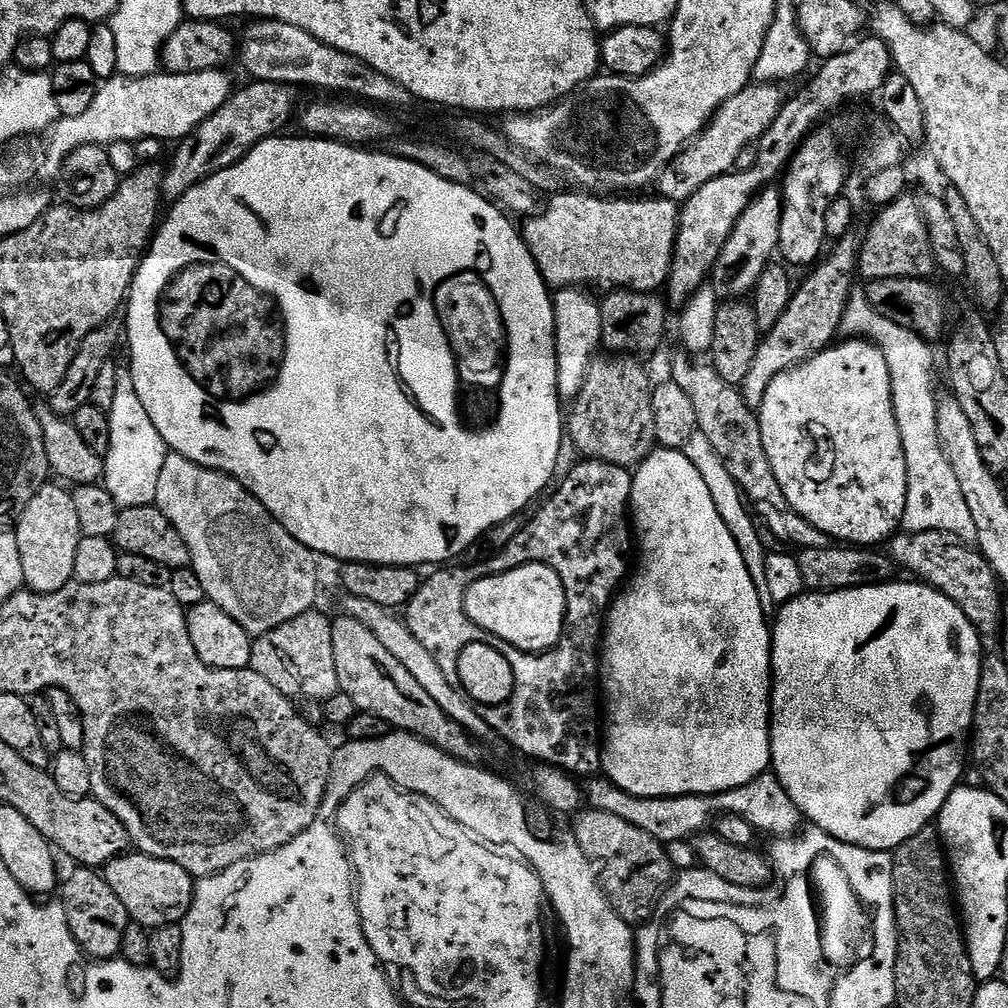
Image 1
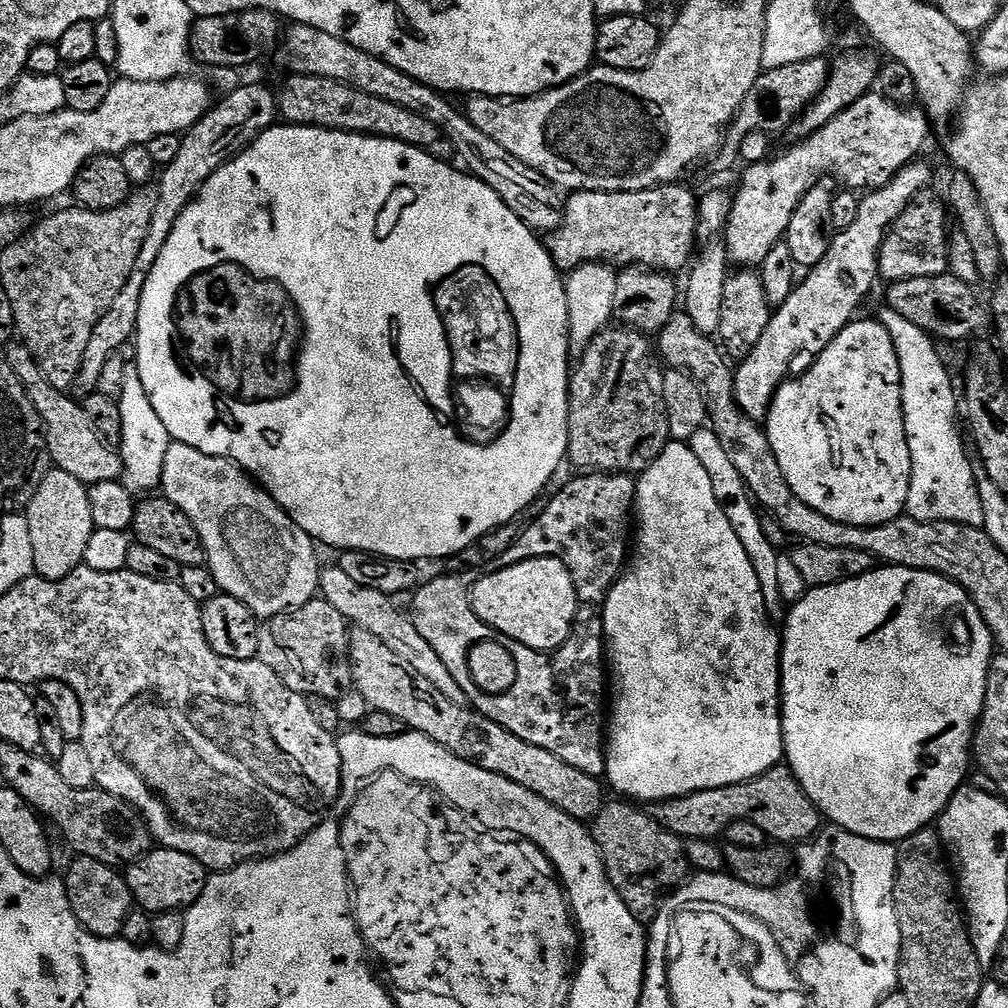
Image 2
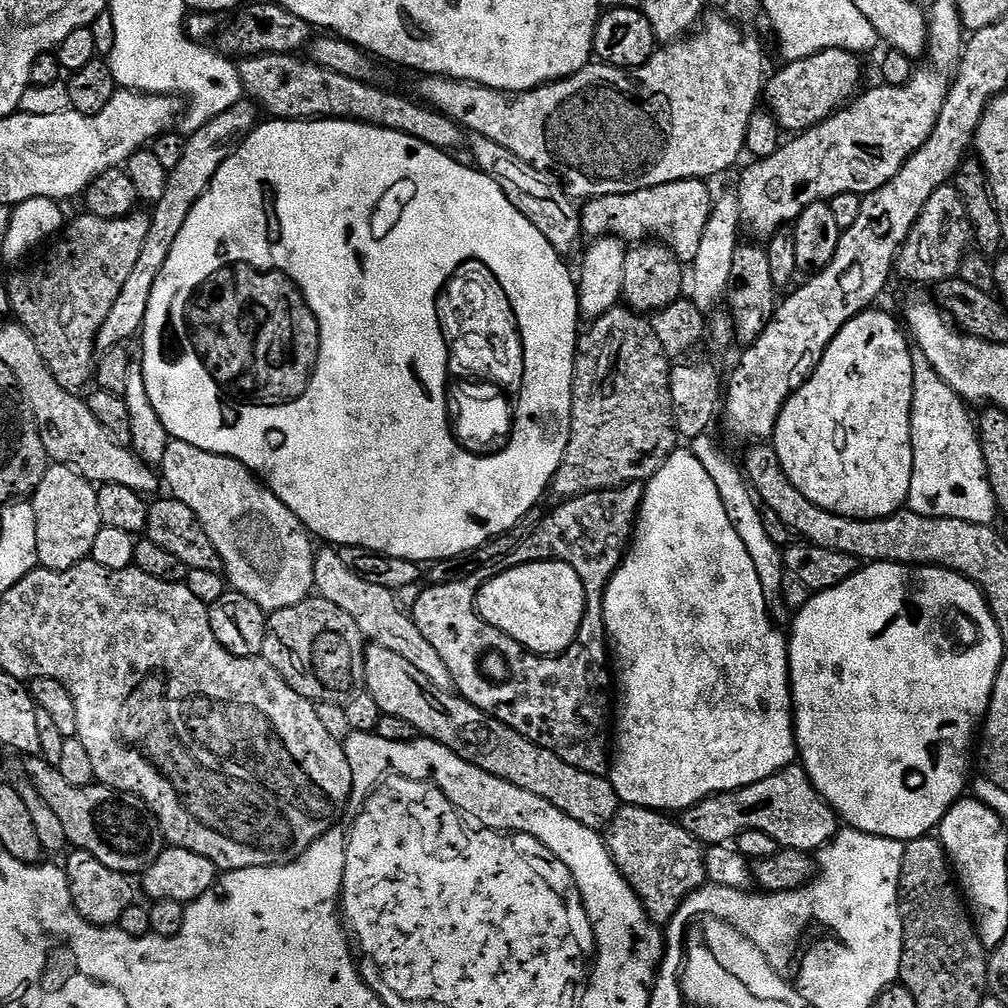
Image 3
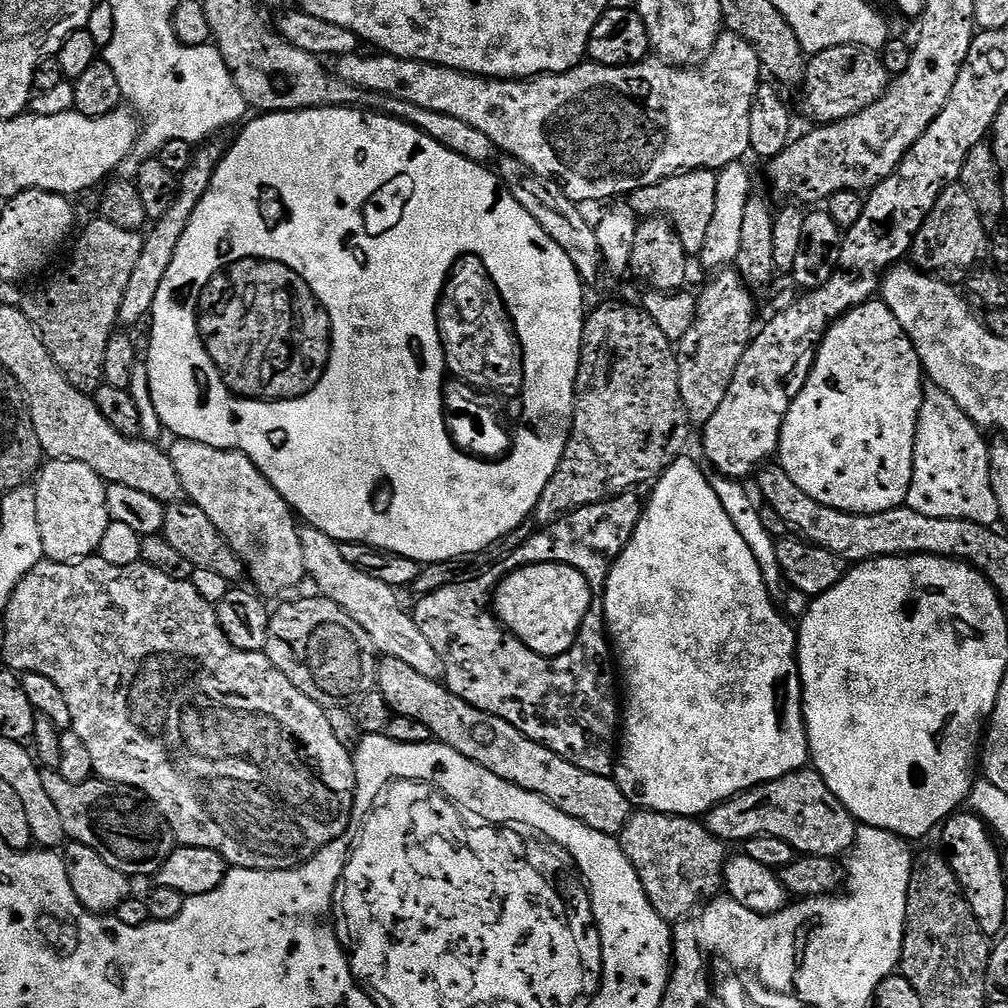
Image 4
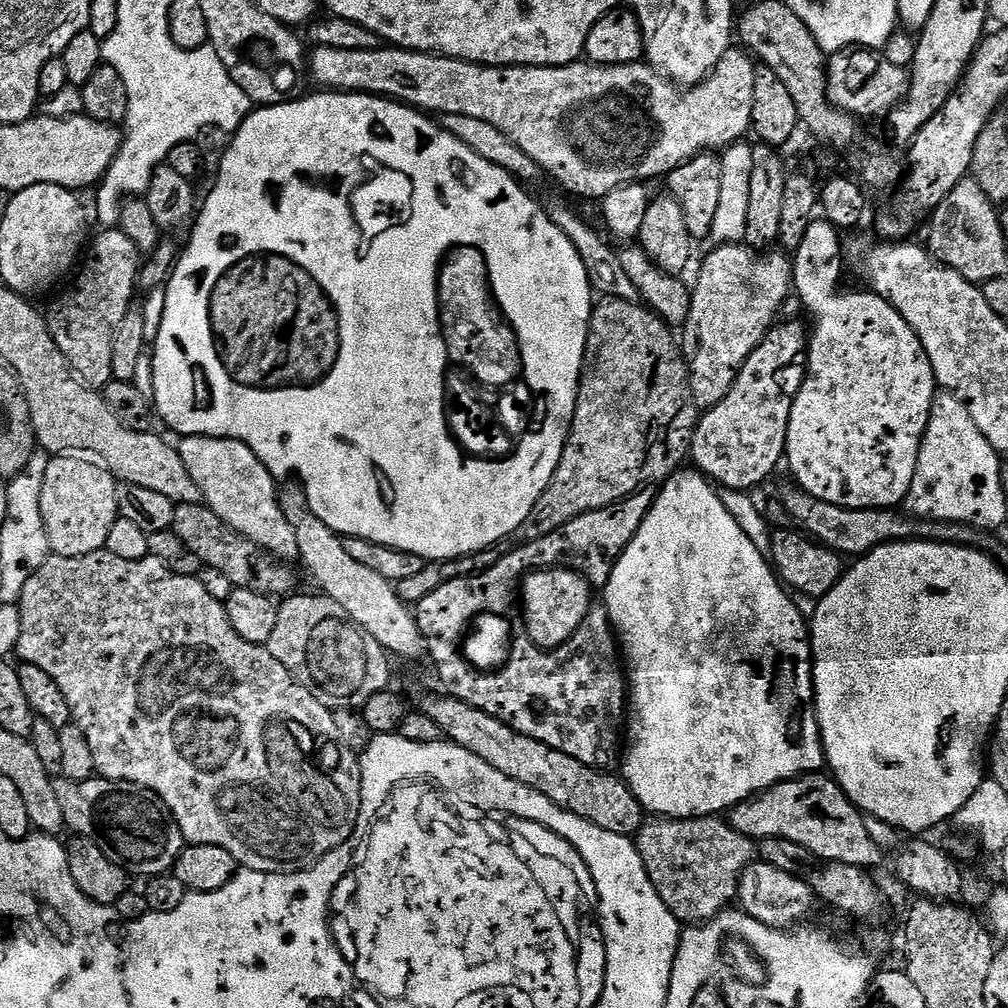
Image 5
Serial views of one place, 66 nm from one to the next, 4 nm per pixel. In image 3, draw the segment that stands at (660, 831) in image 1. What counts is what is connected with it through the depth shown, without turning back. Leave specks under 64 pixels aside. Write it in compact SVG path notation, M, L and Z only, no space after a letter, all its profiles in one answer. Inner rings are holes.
M799 762L786 765L780 772L770 774L770 778L762 778L762 782L754 782L736 792L718 792L715 796L708 796L698 801L694 806L685 808L679 813L678 823L705 846L735 841L746 830L762 830L770 834L770 838L774 838L774 842L780 848L793 848L809 854L815 854L827 846L842 828L836 811L821 798L814 782L810 782L804 765Z

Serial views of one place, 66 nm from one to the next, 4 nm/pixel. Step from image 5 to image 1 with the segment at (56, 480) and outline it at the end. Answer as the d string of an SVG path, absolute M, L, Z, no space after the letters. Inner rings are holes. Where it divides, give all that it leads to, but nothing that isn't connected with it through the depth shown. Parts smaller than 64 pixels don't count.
M49 482L45 484L34 498L26 506L26 510L21 512L15 521L14 531L18 538L18 548L22 550L22 570L24 571L24 583L34 592L57 592L62 590L62 586L73 583L74 580L74 558L78 555L78 546L80 545L80 522L78 518L78 509L75 506L75 500L69 489L59 483Z

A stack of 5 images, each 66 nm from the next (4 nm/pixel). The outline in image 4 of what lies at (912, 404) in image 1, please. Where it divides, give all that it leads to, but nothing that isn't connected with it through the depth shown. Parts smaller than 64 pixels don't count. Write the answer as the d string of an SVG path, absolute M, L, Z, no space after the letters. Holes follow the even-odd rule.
M925 387L922 410L918 414L907 507L926 514L926 518L958 518L995 525L1000 518L1000 507L998 498L994 498L994 486L990 484L989 441L983 435L943 388Z

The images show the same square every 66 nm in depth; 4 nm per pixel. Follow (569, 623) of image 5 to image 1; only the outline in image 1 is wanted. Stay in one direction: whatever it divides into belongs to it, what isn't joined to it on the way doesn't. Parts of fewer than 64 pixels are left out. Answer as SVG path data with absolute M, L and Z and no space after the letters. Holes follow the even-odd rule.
M538 562L479 579L465 594L465 610L473 624L509 639L516 648L524 652L545 652L557 644L563 636L566 606L565 588L560 575L550 565Z

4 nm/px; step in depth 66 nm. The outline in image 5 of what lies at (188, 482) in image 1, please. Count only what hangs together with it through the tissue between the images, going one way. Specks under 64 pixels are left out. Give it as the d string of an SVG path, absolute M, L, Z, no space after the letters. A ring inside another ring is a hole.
M188 434L178 444L178 451L182 462L186 462L186 470L190 470L190 478L200 491L200 499L228 528L233 528L239 536L246 537L250 542L258 545L261 552L269 552L278 560L295 561L298 557L298 541L294 539L294 529L290 522L286 522L286 514L282 514L282 506L278 495L278 480L262 466L262 462L240 440L214 438L210 434Z

